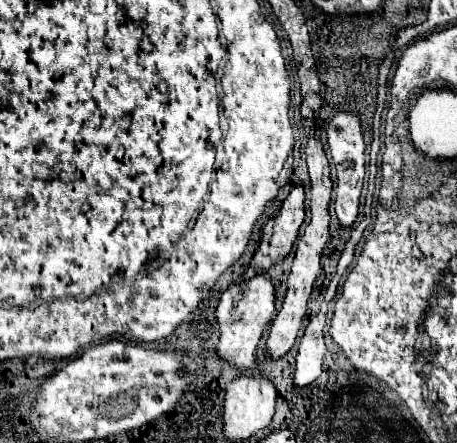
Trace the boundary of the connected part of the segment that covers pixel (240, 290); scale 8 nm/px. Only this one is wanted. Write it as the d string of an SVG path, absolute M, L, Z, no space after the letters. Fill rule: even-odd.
M258 274L258 276L252 276L248 280L240 280L232 286L228 286L226 292L222 292L220 296L220 302L218 302L218 308L216 308L216 322L220 326L220 342L218 342L218 356L226 362L232 362L236 364L238 368L250 368L254 366L254 354L256 354L256 348L258 348L258 342L260 342L260 336L264 332L264 328L268 326L268 322L272 320L274 316L274 284L270 282L268 274Z

